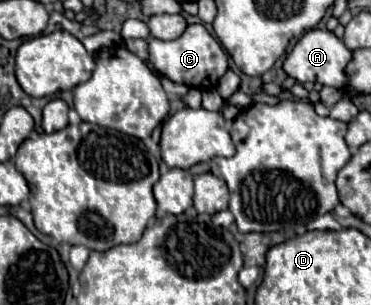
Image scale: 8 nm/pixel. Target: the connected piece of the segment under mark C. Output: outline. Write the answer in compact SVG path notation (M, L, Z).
M189 25L187 31L173 41L161 41L151 37L149 39L149 59L151 63L171 81L183 83L189 87L203 87L211 89L217 85L217 81L227 71L227 53L219 45L217 39L209 35L209 31L203 25Z

